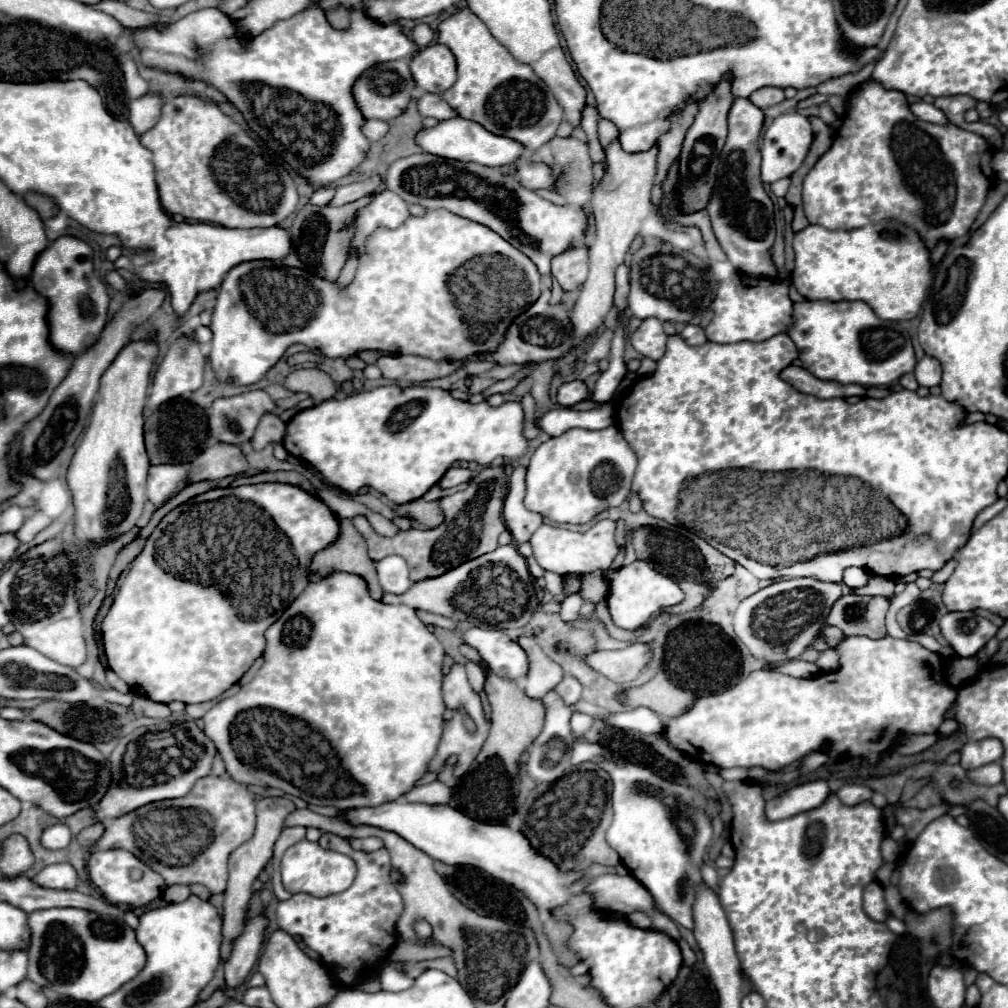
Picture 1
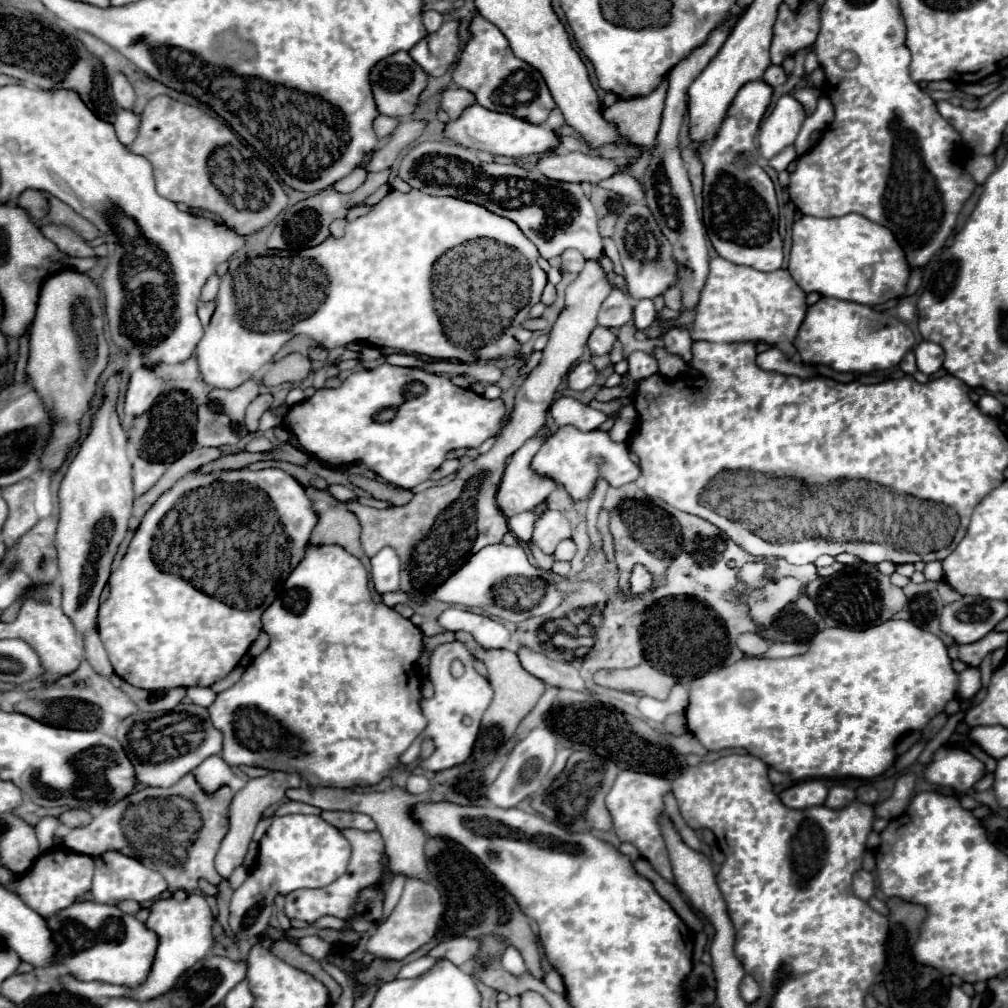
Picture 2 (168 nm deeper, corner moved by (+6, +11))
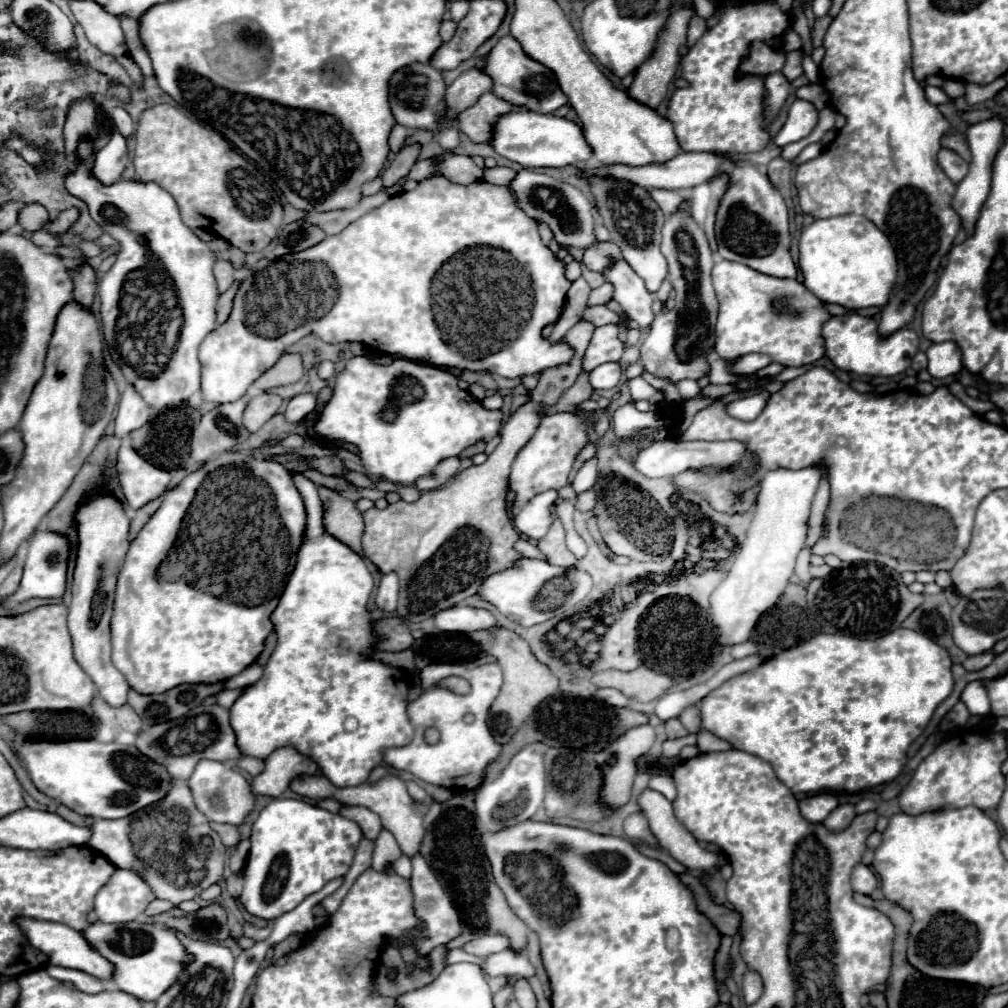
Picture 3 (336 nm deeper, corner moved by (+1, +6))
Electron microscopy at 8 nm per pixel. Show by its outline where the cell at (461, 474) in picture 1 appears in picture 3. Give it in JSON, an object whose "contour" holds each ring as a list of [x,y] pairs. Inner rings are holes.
{"contour":[[[445,458],[445,460],[441,460],[441,462],[435,466],[433,474],[427,474],[425,478],[419,478],[419,480],[415,482],[415,486],[417,486],[419,490],[435,490],[435,488],[441,488],[451,476],[457,474],[459,466],[461,466],[459,458]]]}

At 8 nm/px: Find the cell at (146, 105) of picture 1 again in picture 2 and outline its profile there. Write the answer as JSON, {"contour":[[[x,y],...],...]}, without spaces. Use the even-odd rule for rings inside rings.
{"contour":[[[118,109],[116,121],[114,121],[114,129],[116,129],[118,139],[124,145],[132,145],[132,141],[136,139],[138,127],[140,127],[140,115],[138,113],[134,113],[130,109]]]}

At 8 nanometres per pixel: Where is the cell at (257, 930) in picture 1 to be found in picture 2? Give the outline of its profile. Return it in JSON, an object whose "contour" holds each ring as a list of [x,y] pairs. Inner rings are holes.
{"contour":[[[318,815],[276,817],[260,841],[258,863],[248,879],[234,891],[230,901],[230,929],[236,939],[252,939],[264,933],[276,893],[290,893],[304,887],[326,887],[344,875],[350,861],[350,843],[342,833]]]}

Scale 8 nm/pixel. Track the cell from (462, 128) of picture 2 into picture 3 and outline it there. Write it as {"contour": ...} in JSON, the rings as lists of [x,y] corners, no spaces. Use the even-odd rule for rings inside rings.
{"contour":[[[515,110],[499,118],[493,130],[491,146],[497,154],[519,162],[523,168],[541,168],[541,166],[569,166],[593,156],[591,146],[585,142],[583,128],[573,120],[559,118],[555,114],[537,114],[531,110]]]}

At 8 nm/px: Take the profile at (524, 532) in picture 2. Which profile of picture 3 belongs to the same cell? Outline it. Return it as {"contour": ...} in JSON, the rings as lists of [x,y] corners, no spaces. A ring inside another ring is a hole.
{"contour":[[[545,490],[533,496],[515,516],[515,528],[533,540],[543,538],[553,522],[549,506],[555,504],[555,498],[557,498],[555,490]]]}

